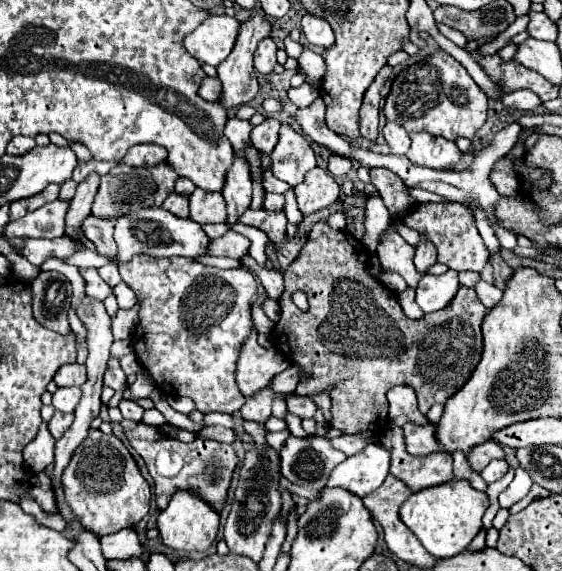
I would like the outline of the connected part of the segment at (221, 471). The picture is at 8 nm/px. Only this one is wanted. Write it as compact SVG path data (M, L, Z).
M137 425L135 429L125 433L131 447L145 459L145 465L149 467L149 473L155 479L159 509L165 509L173 493L179 489L197 491L203 499L213 501L215 503L213 507L217 507L219 511L223 509L231 475L237 465L237 455L231 445L223 445L223 443L201 439L201 437L197 437L193 443L181 443L179 439L171 439L159 429L149 425Z

